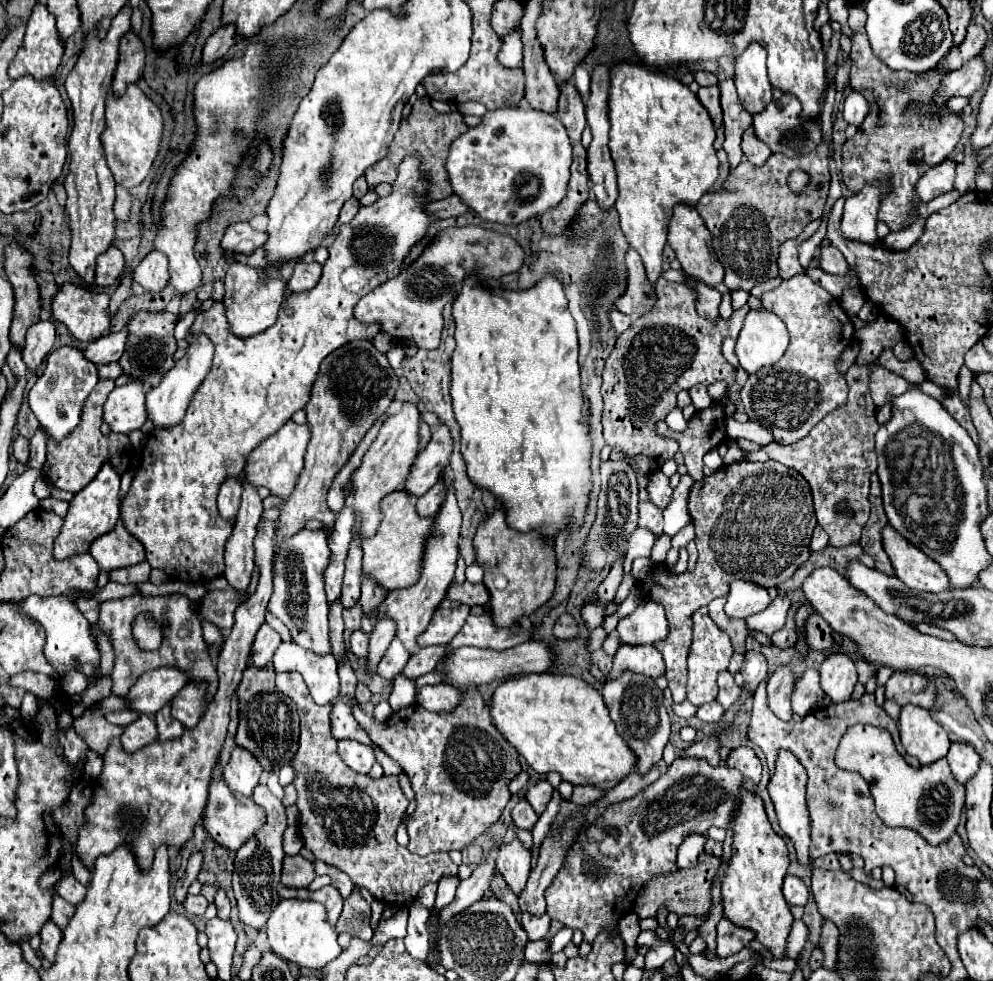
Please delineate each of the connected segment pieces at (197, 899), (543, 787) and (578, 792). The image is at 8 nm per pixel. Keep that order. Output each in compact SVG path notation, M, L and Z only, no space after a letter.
M188 894L186 900L184 900L184 908L186 908L188 916L202 916L206 906L208 906L208 900L202 894L198 894L198 896Z
M542 780L542 782L532 784L528 788L526 800L532 804L532 808L534 808L536 814L542 814L546 810L546 806L548 806L550 798L552 798L552 792L554 792L554 788L550 786L550 782L548 780Z
M576 786L574 788L574 794L572 794L572 802L574 804L588 804L590 800L596 800L600 798L604 792L600 788L594 788L594 786Z

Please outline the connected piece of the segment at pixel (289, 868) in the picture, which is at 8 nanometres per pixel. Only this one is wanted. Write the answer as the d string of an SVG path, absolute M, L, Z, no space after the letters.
M300 854L286 856L282 868L282 884L288 888L308 888L314 880L314 864L304 860Z

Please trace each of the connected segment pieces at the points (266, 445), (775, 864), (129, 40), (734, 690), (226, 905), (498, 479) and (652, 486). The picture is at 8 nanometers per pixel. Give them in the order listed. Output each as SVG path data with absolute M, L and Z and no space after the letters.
M292 420L286 422L278 432L274 432L272 436L264 438L264 442L260 442L260 446L256 446L250 454L248 454L248 462L246 462L246 476L252 482L252 486L262 484L266 488L270 488L270 492L274 496L280 498L288 498L288 494L294 490L296 486L296 478L300 476L300 470L304 468L304 450L310 442L310 430L308 426L300 426L294 424Z
M748 788L740 792L740 804L730 822L730 830L732 856L728 862L726 876L722 880L724 916L742 928L754 930L756 940L770 948L776 958L782 958L786 938L794 922L790 906L782 896L782 880L788 872L790 862L786 842L772 830L762 806L762 798L756 792L750 792Z
M130 30L120 38L118 66L112 78L114 94L122 94L128 84L136 82L144 68L144 42Z
M728 670L718 674L718 702L722 704L724 710L728 710L728 706L732 706L732 702L736 702L736 698L740 696L740 686L736 686L732 674Z
M218 890L218 892L216 892L214 904L216 904L216 908L218 908L218 916L220 916L220 918L228 918L228 916L230 916L230 900L228 900L228 896L224 894L224 890Z
M544 278L530 290L498 290L498 294L492 294L488 288L480 286L474 280L464 282L464 288L460 296L456 298L452 306L454 322L456 322L456 350L452 354L452 382L450 382L450 396L454 406L456 422L460 424L460 452L466 464L466 472L470 482L476 488L492 492L498 502L506 510L506 522L510 528L518 532L532 532L538 530L544 538L556 540L560 532L578 532L584 524L584 516L588 510L588 500L592 492L592 472L590 472L590 456L592 456L592 436L590 436L590 424L586 422L584 408L586 398L582 394L580 400L580 364L578 364L578 338L576 338L576 322L572 314L568 312L568 300L564 294L564 288L556 278Z
M658 470L656 474L652 474L652 480L650 480L650 484L648 484L648 496L650 496L650 500L652 500L658 508L666 508L668 502L672 500L670 480L664 476L662 470Z

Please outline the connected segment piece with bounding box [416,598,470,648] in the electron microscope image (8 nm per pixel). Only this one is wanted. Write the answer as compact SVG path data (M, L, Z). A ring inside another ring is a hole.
M442 600L440 606L436 608L430 626L426 628L426 632L422 632L418 636L418 646L444 646L448 644L460 630L460 626L464 626L466 618L470 614L470 606L464 606L460 602L450 602L450 600Z

